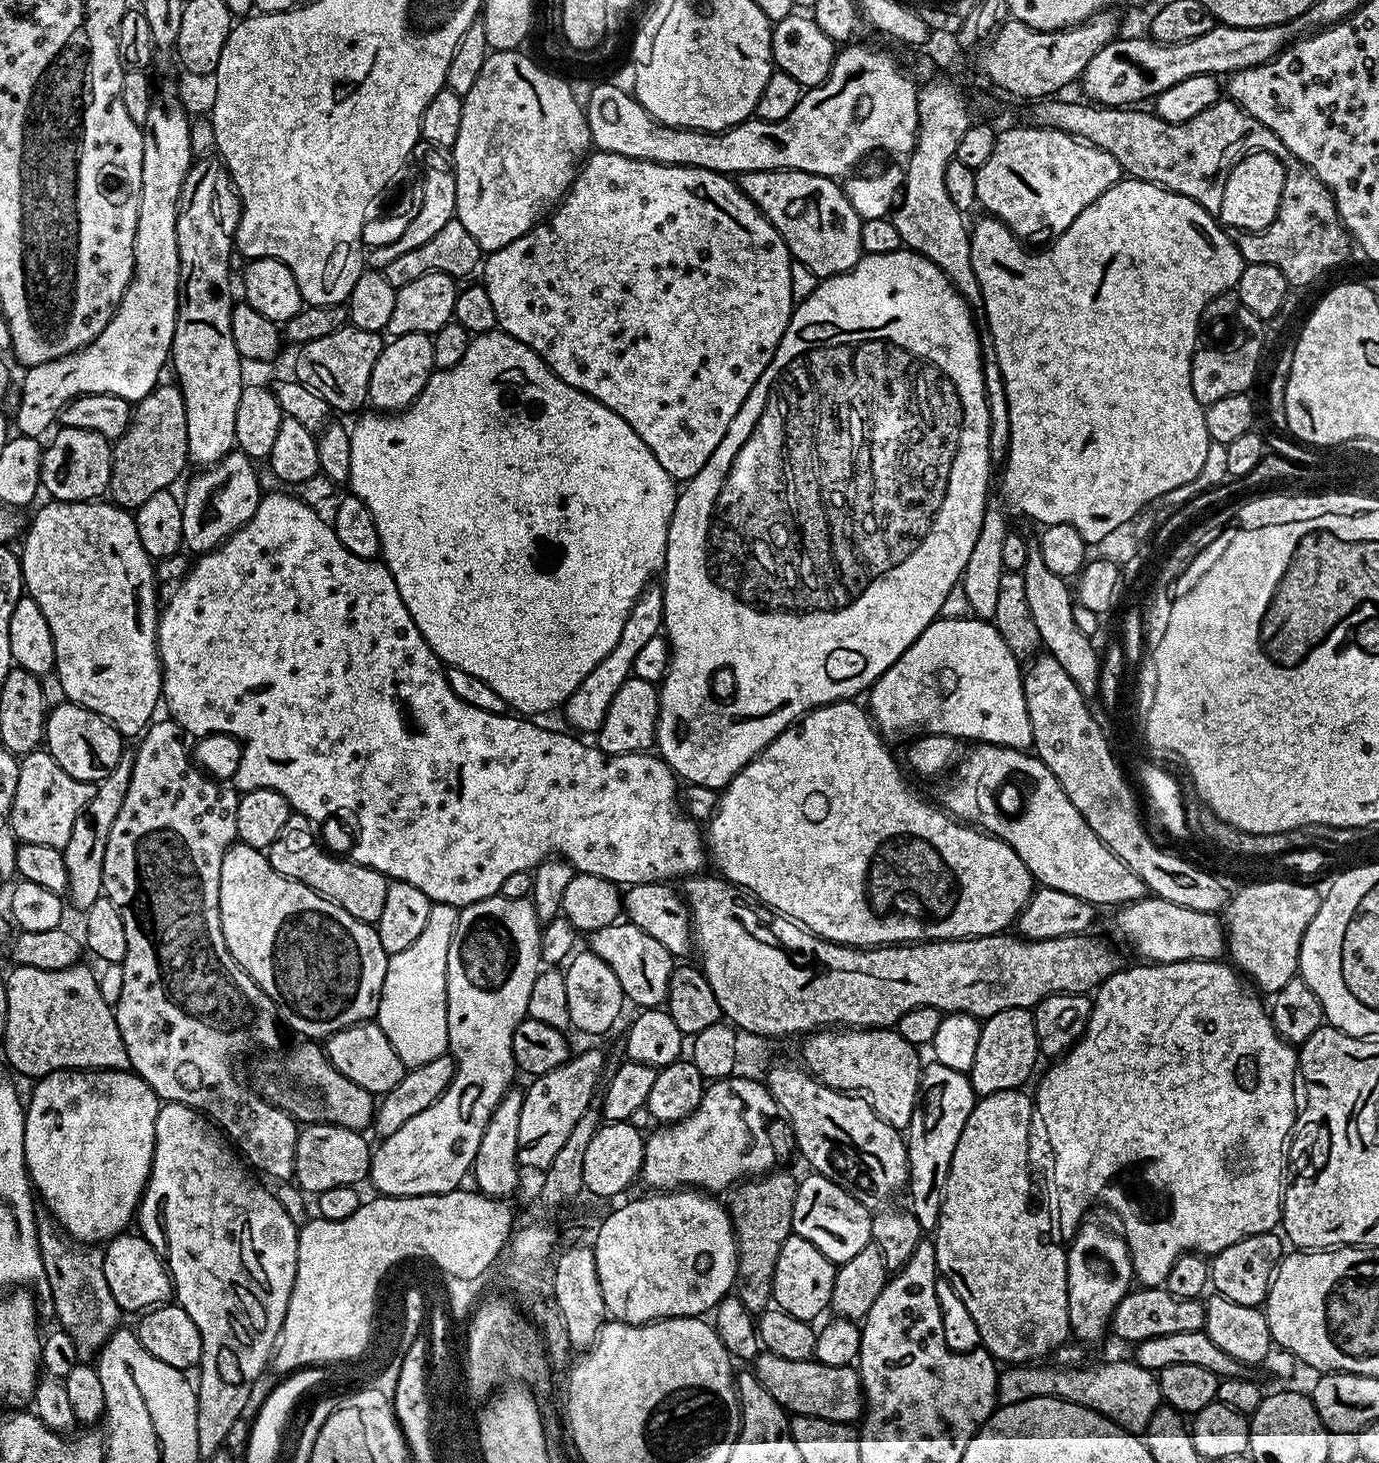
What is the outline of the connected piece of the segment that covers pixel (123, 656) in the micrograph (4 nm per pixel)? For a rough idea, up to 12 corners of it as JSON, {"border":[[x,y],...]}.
{"border":[[48,502],[22,536],[65,697],[125,738],[162,700],[135,515]]}

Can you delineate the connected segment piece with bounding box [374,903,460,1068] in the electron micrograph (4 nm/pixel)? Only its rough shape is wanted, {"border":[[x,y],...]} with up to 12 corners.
{"border":[[433,903],[391,953],[374,1020],[408,1068],[448,1052],[446,954],[460,909]]}

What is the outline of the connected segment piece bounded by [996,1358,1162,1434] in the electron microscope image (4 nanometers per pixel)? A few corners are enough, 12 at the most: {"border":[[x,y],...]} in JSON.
{"border":[[1109,1364],[1005,1367],[997,1405],[1058,1398],[1140,1434],[1162,1404],[1157,1373]]}

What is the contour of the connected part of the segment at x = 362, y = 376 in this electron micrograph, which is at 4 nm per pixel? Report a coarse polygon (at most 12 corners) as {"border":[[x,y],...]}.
{"border":[[345,326],[296,356],[329,409],[368,404],[379,332]]}

